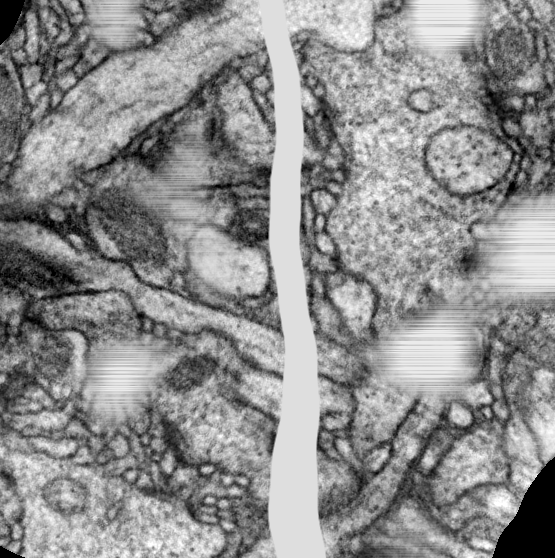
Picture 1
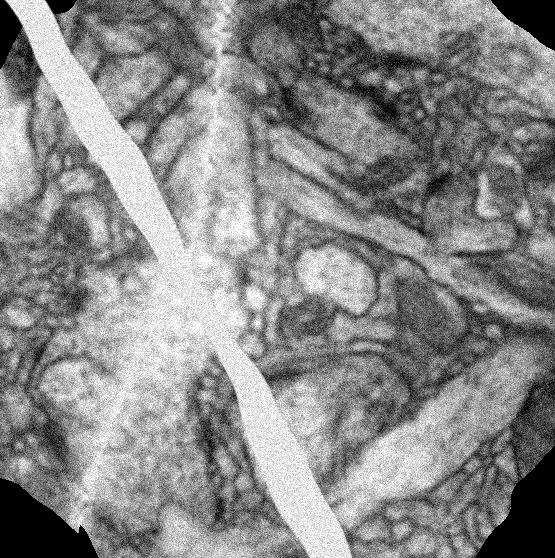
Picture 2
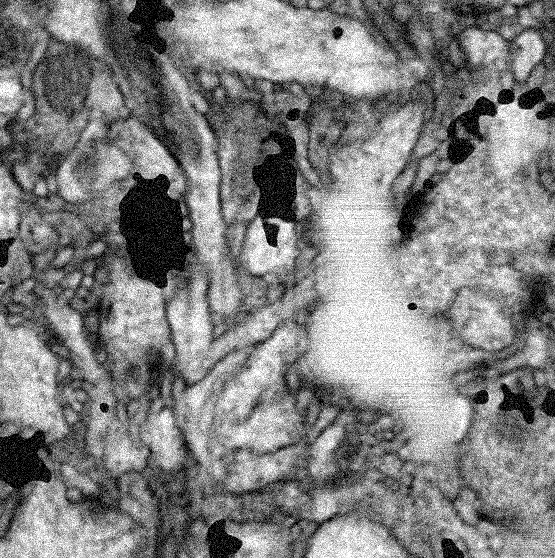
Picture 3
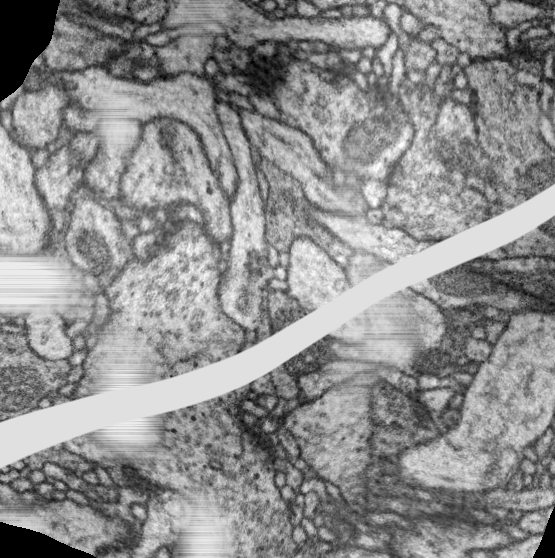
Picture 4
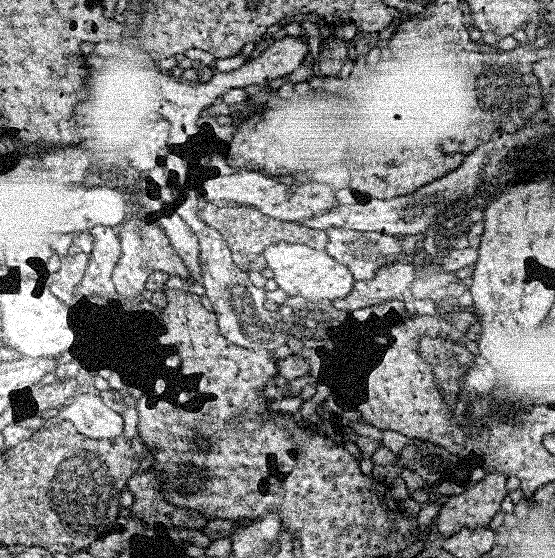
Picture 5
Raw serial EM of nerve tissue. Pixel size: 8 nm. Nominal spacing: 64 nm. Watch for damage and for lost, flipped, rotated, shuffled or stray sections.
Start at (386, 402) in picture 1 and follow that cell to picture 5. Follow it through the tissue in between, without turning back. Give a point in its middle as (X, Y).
(143, 246)

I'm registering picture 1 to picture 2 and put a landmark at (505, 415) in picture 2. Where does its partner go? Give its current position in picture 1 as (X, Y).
(39, 132)

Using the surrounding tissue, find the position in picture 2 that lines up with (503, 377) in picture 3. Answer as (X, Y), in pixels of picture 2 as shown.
(19, 358)

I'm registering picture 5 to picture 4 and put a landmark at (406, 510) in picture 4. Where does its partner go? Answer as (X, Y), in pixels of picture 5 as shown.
(486, 432)

